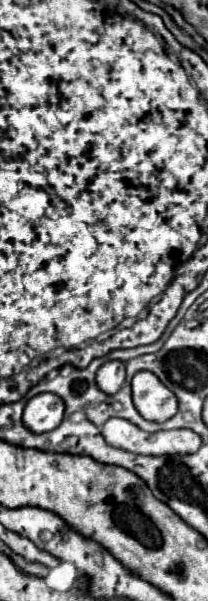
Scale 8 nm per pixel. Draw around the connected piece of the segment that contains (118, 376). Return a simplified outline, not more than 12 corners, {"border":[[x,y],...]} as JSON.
{"border":[[106,362],[96,372],[98,390],[116,394],[126,378],[124,362]]}

